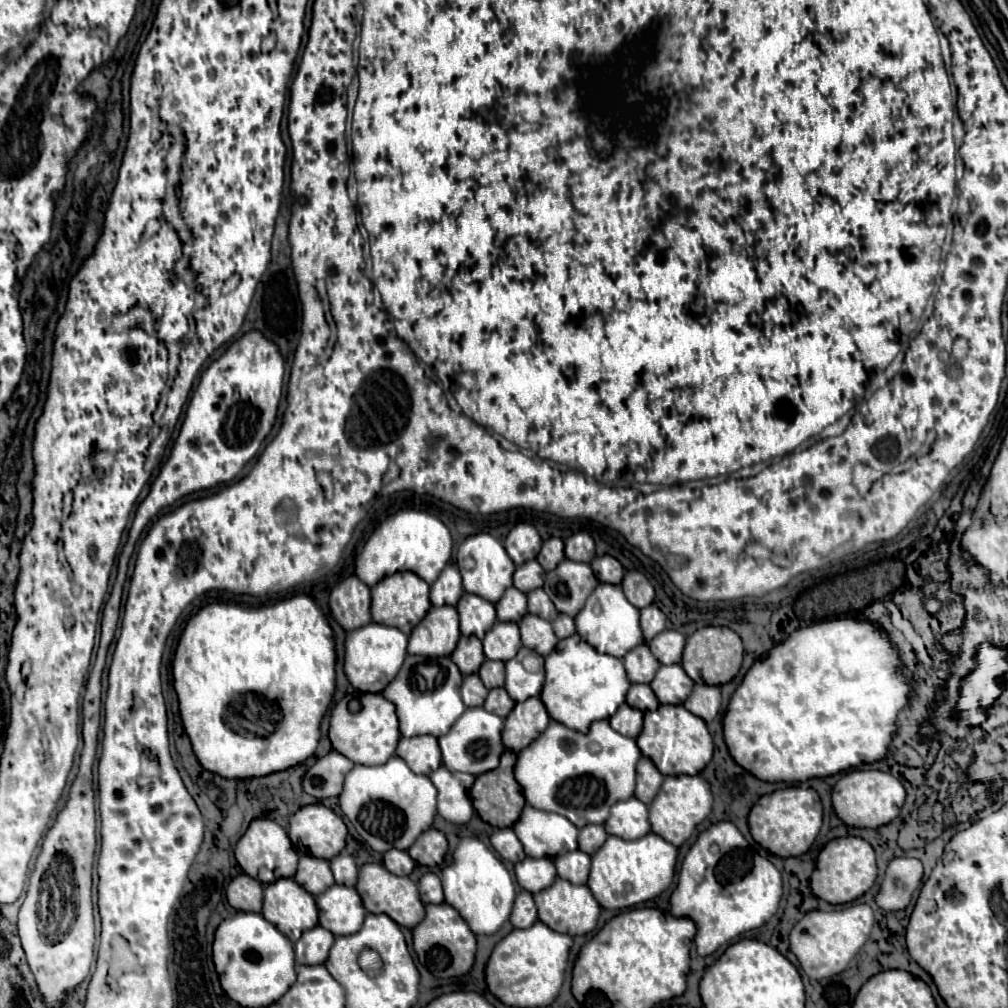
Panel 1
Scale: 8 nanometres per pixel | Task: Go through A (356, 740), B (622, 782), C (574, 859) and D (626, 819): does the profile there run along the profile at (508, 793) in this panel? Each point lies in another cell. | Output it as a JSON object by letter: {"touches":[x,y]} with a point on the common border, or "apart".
{"A":"apart","B":{"touches":[518,782]},"C":"apart","D":"apart"}

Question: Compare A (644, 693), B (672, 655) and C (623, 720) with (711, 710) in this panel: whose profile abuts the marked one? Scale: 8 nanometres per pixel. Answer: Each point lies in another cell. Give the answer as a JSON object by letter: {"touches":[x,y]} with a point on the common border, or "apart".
{"A":"apart","B":"apart","C":"apart"}

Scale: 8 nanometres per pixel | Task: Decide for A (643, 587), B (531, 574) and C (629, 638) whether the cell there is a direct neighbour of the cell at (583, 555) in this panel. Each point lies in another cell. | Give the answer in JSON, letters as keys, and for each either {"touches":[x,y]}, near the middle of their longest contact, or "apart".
{"A":"apart","B":"apart","C":"apart"}

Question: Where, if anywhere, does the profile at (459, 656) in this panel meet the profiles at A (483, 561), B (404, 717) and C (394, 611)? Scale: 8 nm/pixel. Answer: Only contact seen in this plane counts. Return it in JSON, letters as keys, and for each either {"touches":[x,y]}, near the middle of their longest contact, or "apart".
{"A":"apart","B":{"touches":[456,665]},"C":"apart"}

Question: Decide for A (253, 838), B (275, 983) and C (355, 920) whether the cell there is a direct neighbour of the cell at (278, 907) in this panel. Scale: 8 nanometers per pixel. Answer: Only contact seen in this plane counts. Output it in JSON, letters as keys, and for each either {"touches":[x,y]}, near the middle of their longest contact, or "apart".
{"A":{"touches":[284,877]},"B":{"touches":[276,927]},"C":{"touches":[317,910]}}

